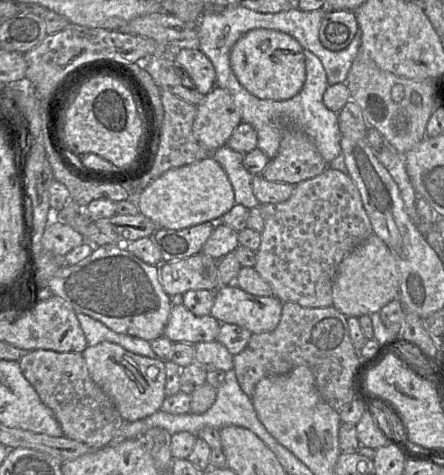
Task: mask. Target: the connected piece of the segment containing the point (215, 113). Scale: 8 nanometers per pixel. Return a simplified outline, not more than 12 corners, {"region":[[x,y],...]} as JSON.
{"region":[[229,91],[196,106],[193,133],[214,153],[241,123]]}

